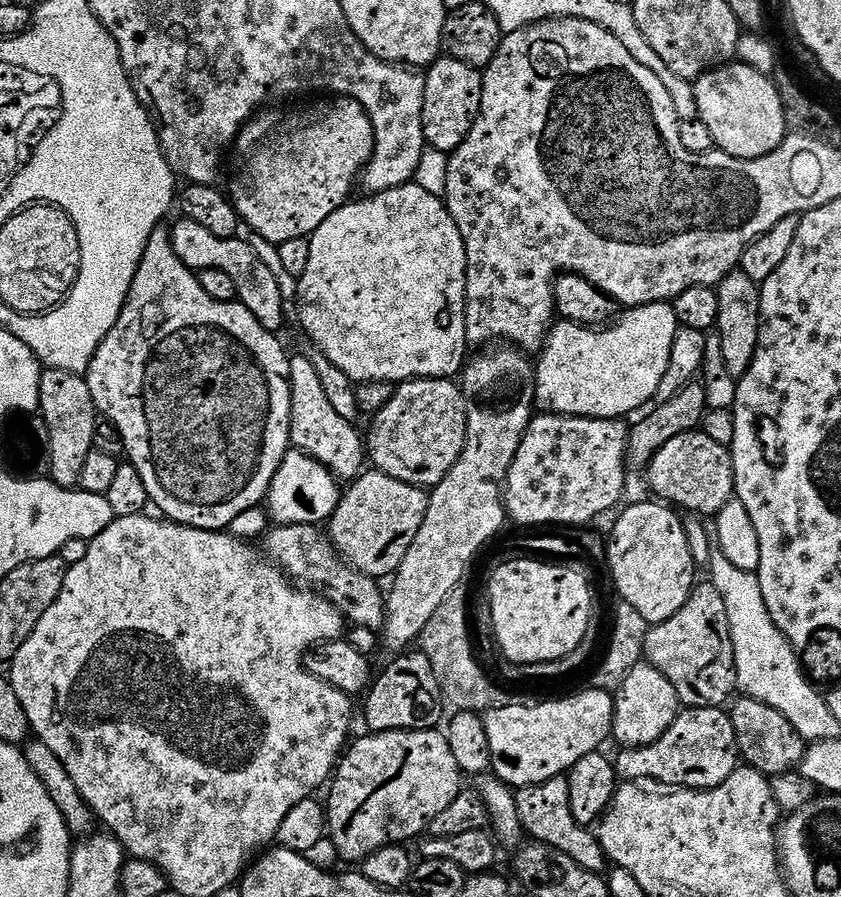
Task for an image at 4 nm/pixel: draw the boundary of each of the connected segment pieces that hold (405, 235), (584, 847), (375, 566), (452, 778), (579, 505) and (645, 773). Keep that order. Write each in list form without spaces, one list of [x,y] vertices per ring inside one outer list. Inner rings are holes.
[[[416,183],[403,184],[401,188],[377,192],[367,197],[369,200],[356,200],[342,205],[318,226],[318,230],[310,237],[310,262],[306,266],[306,274],[298,278],[294,304],[296,312],[300,315],[300,324],[304,327],[306,335],[312,339],[311,343],[342,374],[346,374],[356,384],[369,384],[370,382],[390,382],[397,386],[405,380],[447,380],[455,377],[465,367],[466,355],[464,351],[470,348],[466,338],[466,246],[462,242],[462,234],[448,213],[447,203],[434,194],[426,194],[422,186]]]
[[[567,775],[555,776],[541,784],[519,789],[516,792],[516,805],[524,831],[535,843],[550,846],[566,854],[566,858],[574,858],[574,862],[578,862],[582,870],[600,874],[609,867],[610,861],[602,850],[599,835],[578,823],[574,818],[574,810],[570,810],[570,786]]]
[[[365,471],[347,485],[326,531],[336,551],[360,572],[373,578],[391,577],[402,566],[406,550],[426,518],[429,493],[414,484],[398,482],[384,472]]]
[[[429,730],[427,732],[374,732],[364,734],[361,740],[353,739],[347,745],[346,751],[341,755],[335,773],[330,781],[330,787],[327,789],[328,800],[326,799],[326,832],[334,842],[334,846],[338,850],[341,861],[356,860],[363,862],[370,854],[374,854],[378,850],[382,850],[388,844],[403,845],[404,840],[412,840],[415,836],[423,837],[427,833],[428,828],[434,822],[434,818],[438,818],[438,814],[442,814],[442,810],[446,810],[446,806],[450,806],[450,802],[454,802],[454,798],[458,798],[458,794],[462,791],[462,773],[458,762],[454,759],[454,754],[450,751],[450,742],[447,735],[440,730]]]
[[[536,414],[528,423],[528,432],[522,438],[522,446],[518,446],[518,454],[511,464],[510,474],[507,476],[504,489],[505,513],[514,524],[519,527],[545,527],[545,526],[572,526],[568,524],[588,524],[591,520],[599,518],[603,512],[608,512],[624,496],[624,468],[628,458],[628,434],[630,428],[623,419],[595,420],[585,416],[557,416],[555,414]]]
[[[685,707],[681,711],[680,717],[654,742],[645,748],[626,748],[619,753],[620,757],[615,757],[616,775],[624,782],[645,782],[644,780],[657,780],[660,785],[676,790],[703,790],[706,788],[716,788],[719,784],[724,784],[730,774],[741,763],[738,742],[734,734],[734,722],[731,715],[723,707],[719,708],[689,708]]]

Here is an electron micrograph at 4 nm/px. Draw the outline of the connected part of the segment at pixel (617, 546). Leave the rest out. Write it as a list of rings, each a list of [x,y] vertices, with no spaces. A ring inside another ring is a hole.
[[[652,502],[656,504],[632,504],[620,517],[616,520],[616,525],[612,528],[612,541],[608,544],[608,568],[612,571],[612,576],[616,579],[616,588],[621,592],[623,603],[634,606],[634,610],[638,610],[638,614],[642,614],[642,618],[648,620],[649,625],[660,624],[664,620],[674,618],[674,614],[678,614],[678,610],[682,610],[682,606],[688,601],[688,596],[691,594],[694,585],[697,583],[698,566],[694,562],[694,558],[690,554],[690,542],[686,542],[686,530],[684,529],[684,521],[667,503]]]

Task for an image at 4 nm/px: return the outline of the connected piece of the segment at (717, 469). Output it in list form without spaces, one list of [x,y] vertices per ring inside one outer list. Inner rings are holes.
[[[704,430],[670,438],[670,442],[666,442],[666,446],[662,446],[662,450],[658,450],[658,454],[654,454],[654,458],[648,463],[646,475],[648,484],[656,495],[653,497],[677,509],[685,508],[685,513],[701,518],[714,518],[718,515],[733,500],[736,491],[729,445],[719,444],[714,437],[707,436]]]

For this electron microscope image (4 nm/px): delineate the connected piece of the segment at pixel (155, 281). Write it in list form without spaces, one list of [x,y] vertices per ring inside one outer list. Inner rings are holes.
[[[161,226],[154,230],[154,234],[150,236],[150,242],[146,242],[146,250],[142,254],[142,262],[138,266],[138,270],[134,274],[134,282],[130,286],[128,291],[128,297],[126,302],[122,306],[122,314],[118,314],[118,322],[110,330],[110,334],[106,334],[104,341],[98,346],[98,350],[94,354],[94,358],[90,362],[88,371],[86,373],[86,379],[90,386],[90,394],[94,398],[96,403],[96,411],[101,417],[104,416],[113,424],[114,427],[120,431],[120,440],[124,443],[124,448],[128,451],[127,459],[138,470],[138,474],[142,474],[142,482],[146,482],[146,490],[148,491],[148,499],[153,505],[156,504],[161,508],[163,515],[167,519],[171,520],[174,524],[184,524],[188,528],[201,528],[207,532],[218,532],[221,530],[228,530],[231,523],[234,522],[234,518],[243,514],[246,510],[251,508],[259,508],[265,503],[268,491],[270,490],[270,482],[274,478],[274,474],[278,470],[278,466],[282,462],[282,458],[290,451],[290,445],[292,442],[292,387],[288,381],[288,375],[290,374],[290,366],[288,361],[290,359],[289,353],[284,353],[284,348],[280,345],[281,337],[277,333],[266,330],[262,326],[262,322],[258,322],[258,318],[254,318],[254,314],[250,314],[250,310],[246,310],[246,306],[239,302],[233,302],[231,304],[223,304],[218,302],[214,298],[210,298],[210,294],[206,294],[206,290],[202,290],[200,285],[199,275],[194,274],[193,269],[188,268],[178,258],[178,254],[174,254],[172,249],[172,238],[167,227]]]

